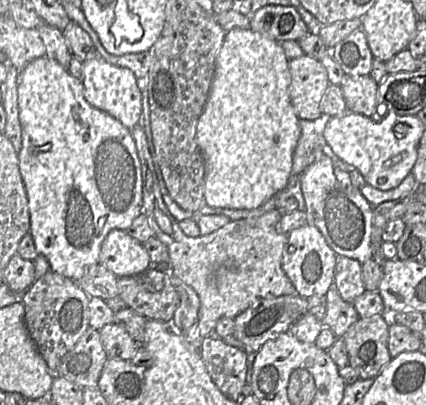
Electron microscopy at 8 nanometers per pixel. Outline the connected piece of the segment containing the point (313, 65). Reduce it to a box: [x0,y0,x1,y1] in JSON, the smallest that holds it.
[289,55,330,121]

